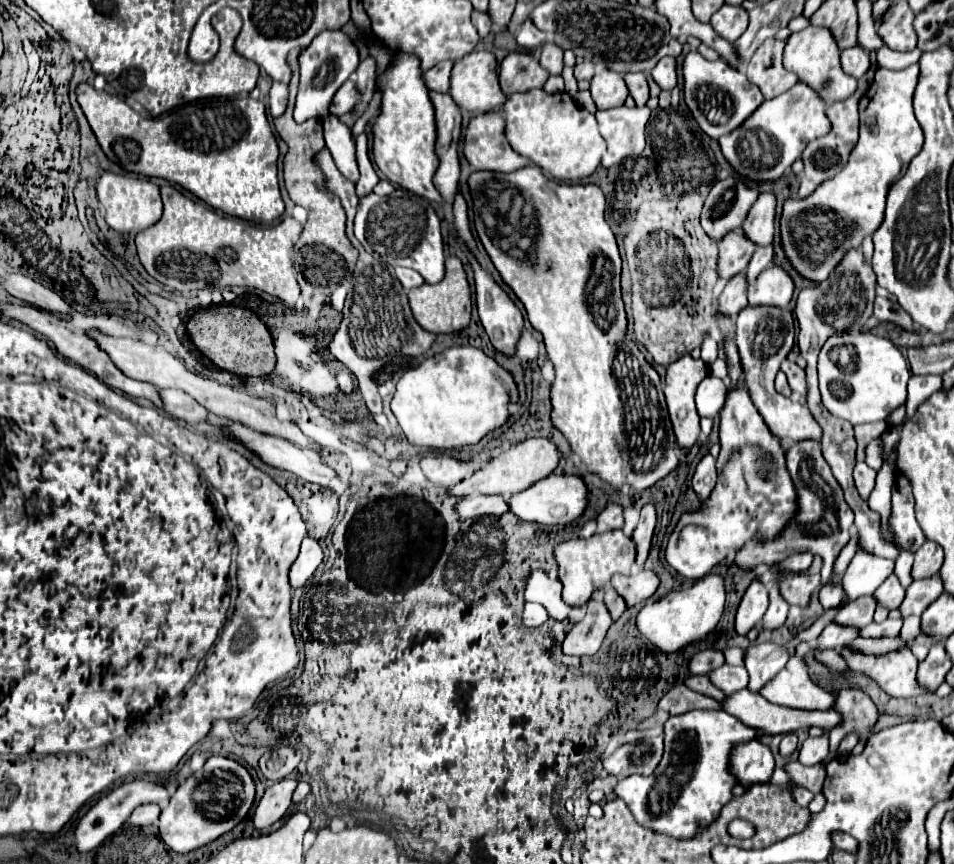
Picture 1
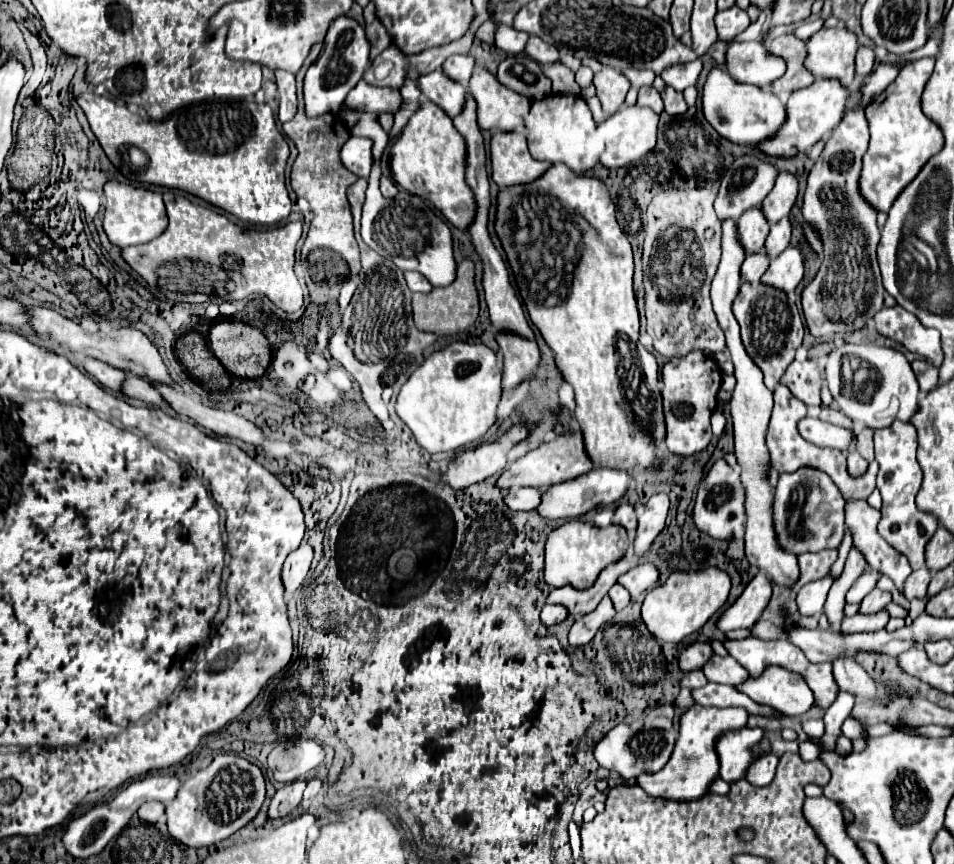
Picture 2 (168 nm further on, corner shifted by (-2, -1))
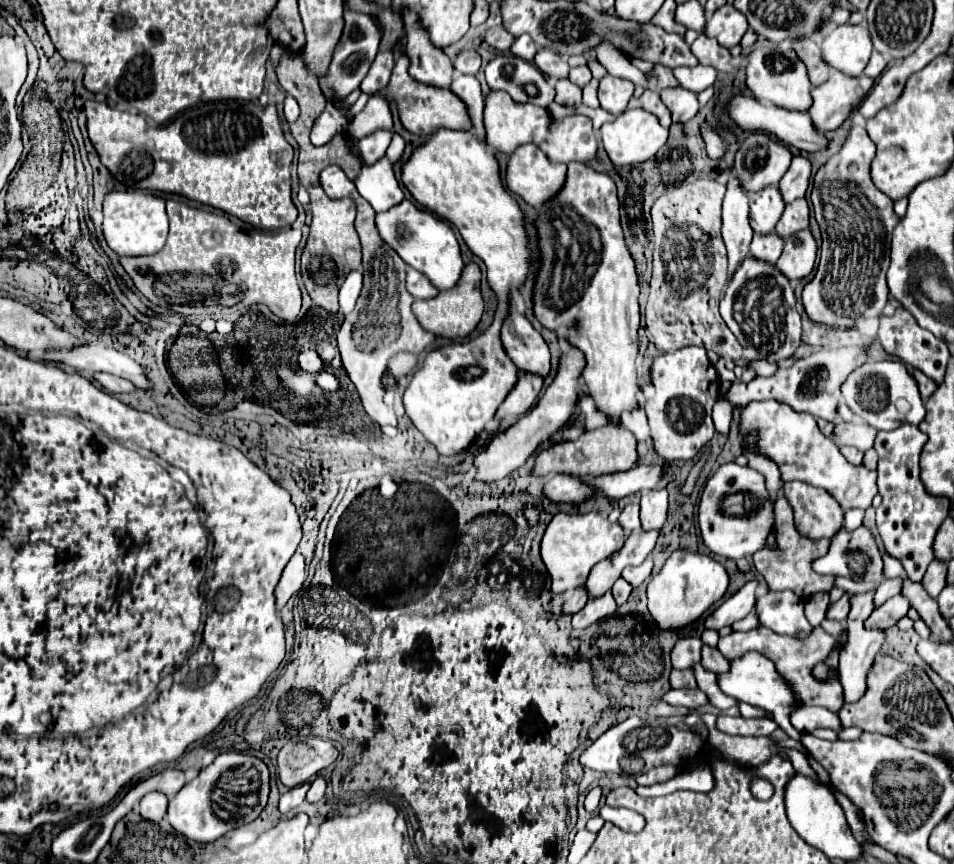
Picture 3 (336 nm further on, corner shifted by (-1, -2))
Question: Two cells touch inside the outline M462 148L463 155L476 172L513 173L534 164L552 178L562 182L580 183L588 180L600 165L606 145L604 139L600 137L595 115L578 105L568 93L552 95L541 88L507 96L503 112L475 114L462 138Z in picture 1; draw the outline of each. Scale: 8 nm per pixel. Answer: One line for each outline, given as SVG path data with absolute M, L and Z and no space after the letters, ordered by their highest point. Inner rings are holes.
M544 88L507 96L503 107L505 135L512 149L541 167L552 178L580 183L588 180L600 165L606 149L596 116L576 103L568 93L547 93Z
M503 112L475 114L462 138L462 150L466 160L476 172L513 173L529 166L531 161L512 149L505 135L506 119Z

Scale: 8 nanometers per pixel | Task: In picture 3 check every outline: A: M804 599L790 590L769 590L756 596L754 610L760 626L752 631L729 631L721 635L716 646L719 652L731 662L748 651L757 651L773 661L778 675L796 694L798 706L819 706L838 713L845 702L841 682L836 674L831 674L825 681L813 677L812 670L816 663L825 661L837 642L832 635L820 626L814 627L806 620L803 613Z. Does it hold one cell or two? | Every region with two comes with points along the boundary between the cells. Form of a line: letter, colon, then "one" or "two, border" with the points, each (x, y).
A: two, border (760, 626), (762, 625), (779, 634), (795, 635), (804, 635), (812, 629)

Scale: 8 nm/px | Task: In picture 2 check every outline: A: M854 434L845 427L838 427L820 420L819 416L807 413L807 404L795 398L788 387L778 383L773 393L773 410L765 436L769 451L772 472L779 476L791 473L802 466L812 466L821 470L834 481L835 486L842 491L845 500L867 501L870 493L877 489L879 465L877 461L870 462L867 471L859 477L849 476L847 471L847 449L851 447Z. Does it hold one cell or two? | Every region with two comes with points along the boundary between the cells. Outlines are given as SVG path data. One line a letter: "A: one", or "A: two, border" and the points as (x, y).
A: two, border (807, 415), (796, 424), (797, 431), (807, 441), (818, 446), (832, 447), (845, 452)

